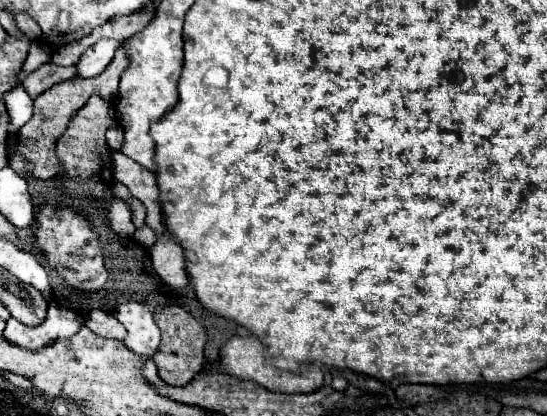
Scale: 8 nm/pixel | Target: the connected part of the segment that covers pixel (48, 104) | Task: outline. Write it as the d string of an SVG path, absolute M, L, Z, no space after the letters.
M124 43L118 47L114 59L110 61L110 65L98 75L98 77L92 77L92 79L80 79L80 77L74 77L70 81L64 81L64 83L58 83L54 87L50 87L48 91L44 91L42 95L38 95L34 99L34 115L32 119L20 127L18 131L18 143L16 143L16 151L26 157L26 161L32 163L34 167L34 177L38 179L52 179L54 175L58 175L61 170L61 165L55 155L55 145L58 141L58 137L62 135L62 131L68 127L68 121L70 117L82 109L86 105L86 101L90 99L92 93L100 93L102 99L110 101L116 93L118 93L118 83L120 83L120 77L124 73L124 69L128 67L130 59L124 51Z

